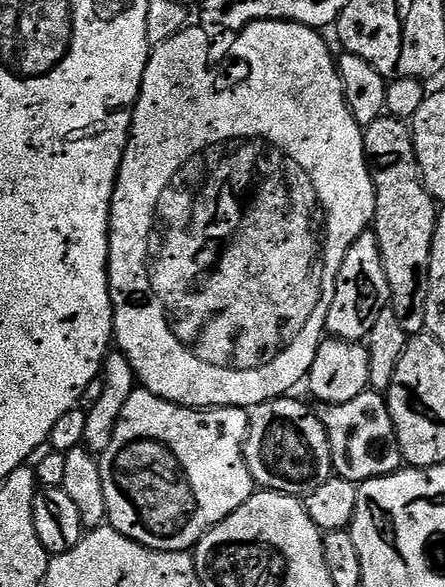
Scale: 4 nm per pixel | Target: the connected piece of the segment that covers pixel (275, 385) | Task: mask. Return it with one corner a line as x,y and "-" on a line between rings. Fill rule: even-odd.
262,19
250,23
234,36
235,39
228,49
231,60
224,67
211,67
211,39
202,26
188,25
177,32
169,41
158,44
152,50
145,65
145,77
141,81
139,96
131,113
131,136
121,161
119,176
115,182
115,192
111,198
111,236
109,237
109,257
107,258
107,276
111,286
111,304
115,310
114,342
118,350
133,365
138,386
142,390
153,393
162,399
176,403
178,407
242,407
250,409
268,403
271,399
282,399
295,386
302,384
313,365
313,357
317,357
317,349
325,338
329,305
333,305
337,273
341,269
341,261
345,261
345,253
349,253
349,245
361,237
363,231
372,226
375,217
375,186
371,180
371,168
367,166
367,154
363,148
364,128
353,117
349,105
345,101
343,82
339,76
339,64
336,56
331,56
331,47
322,39
320,32
313,27
300,23
289,23
286,19
-
263,207
263,211
281,213
283,211
283,231
287,231
287,241
297,241
295,247
295,301
307,301
307,289
319,289
319,299
309,309
305,317
305,325
287,331
285,327
277,327
277,339
271,341
243,341
255,339
253,333
243,333
243,327
235,323
233,315
227,315
227,309
213,311
209,299
203,297
203,289
207,283
217,277
225,265
227,255
237,247
243,237
243,231
249,231
251,213

